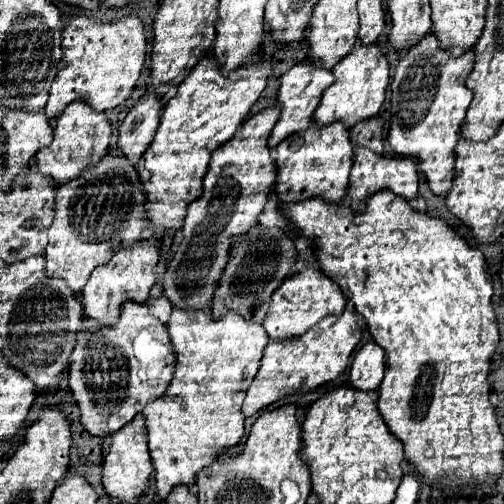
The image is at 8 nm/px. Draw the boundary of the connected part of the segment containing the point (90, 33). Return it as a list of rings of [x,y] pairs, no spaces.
[[[74,14],[62,32],[62,60],[50,88],[50,100],[44,108],[48,118],[58,116],[66,104],[86,100],[98,112],[120,106],[136,86],[146,56],[144,22],[136,14],[122,16],[114,22],[100,22],[88,14]]]

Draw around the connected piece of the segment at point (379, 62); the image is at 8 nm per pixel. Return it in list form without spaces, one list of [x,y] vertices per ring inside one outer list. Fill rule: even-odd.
[[[356,40],[356,46],[350,50],[348,56],[344,56],[334,68],[334,84],[328,86],[322,94],[322,100],[314,112],[314,120],[318,124],[332,124],[336,120],[344,122],[348,128],[352,128],[356,122],[366,120],[370,116],[376,116],[384,94],[390,82],[390,66],[386,60],[386,54],[382,52],[382,46],[378,42],[374,44],[362,44]]]

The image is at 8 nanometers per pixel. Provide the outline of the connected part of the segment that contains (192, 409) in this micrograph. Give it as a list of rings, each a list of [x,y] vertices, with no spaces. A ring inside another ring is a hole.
[[[172,308],[168,334],[176,350],[174,378],[168,390],[154,402],[146,404],[142,410],[148,428],[148,448],[156,470],[156,492],[160,498],[166,498],[174,484],[192,484],[198,472],[210,466],[222,448],[230,448],[240,442],[240,438],[244,436],[242,402],[246,396],[246,388],[252,384],[258,372],[258,364],[268,342],[262,324],[250,324],[250,320],[238,316],[236,312],[226,312],[220,318],[214,318],[204,310]]]

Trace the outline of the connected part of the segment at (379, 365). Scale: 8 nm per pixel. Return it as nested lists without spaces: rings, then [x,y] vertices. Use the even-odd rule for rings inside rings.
[[[366,342],[352,360],[350,384],[356,390],[376,390],[384,378],[384,348]]]

